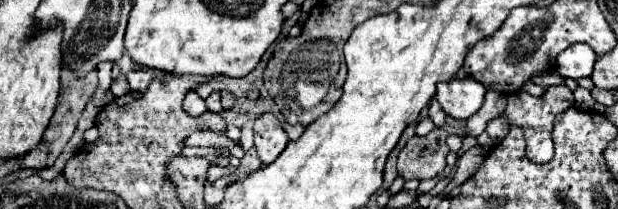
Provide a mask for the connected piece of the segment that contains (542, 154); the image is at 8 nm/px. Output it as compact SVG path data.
M549 86L541 98L533 98L527 92L519 92L509 98L509 104L507 104L503 116L509 120L509 124L523 128L525 140L527 140L527 154L533 154L533 158L529 158L529 160L533 160L535 164L545 164L553 158L551 130L553 130L555 116L569 110L573 104L575 104L573 92L567 86Z

